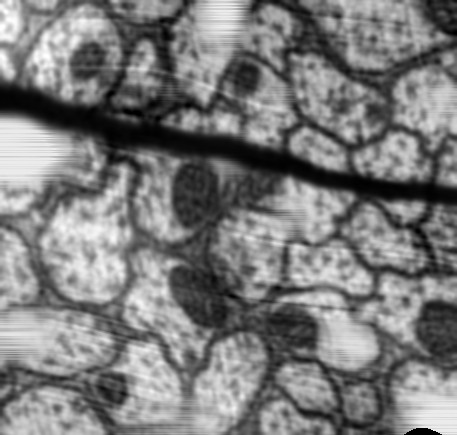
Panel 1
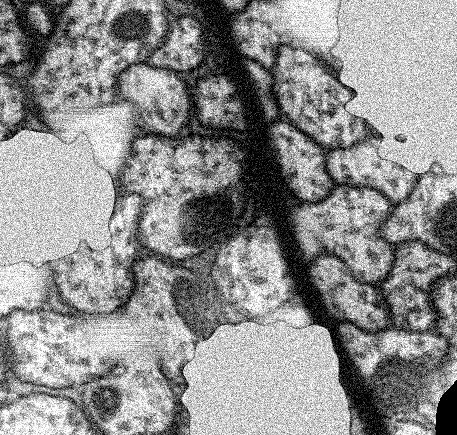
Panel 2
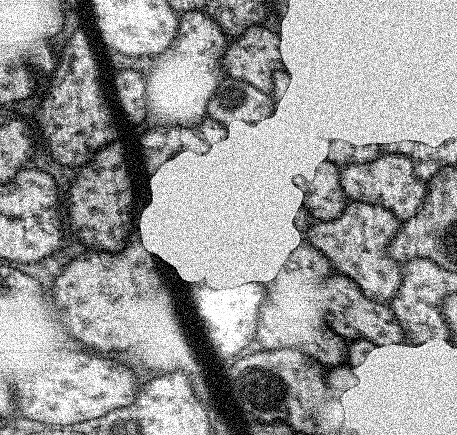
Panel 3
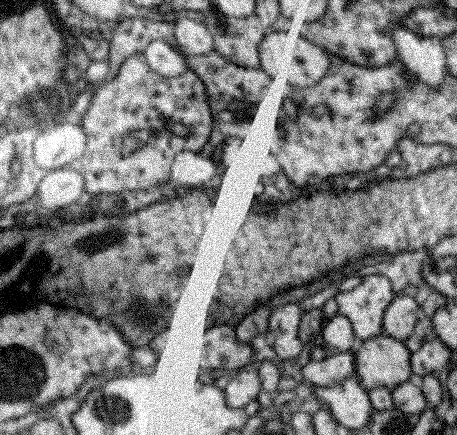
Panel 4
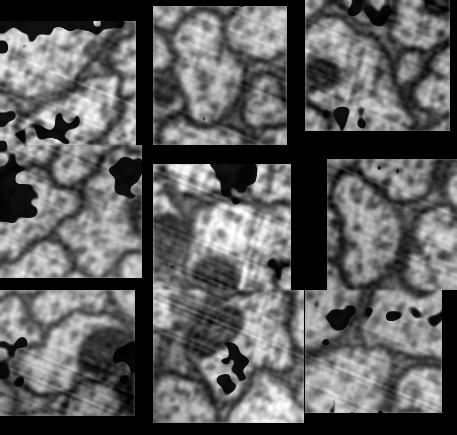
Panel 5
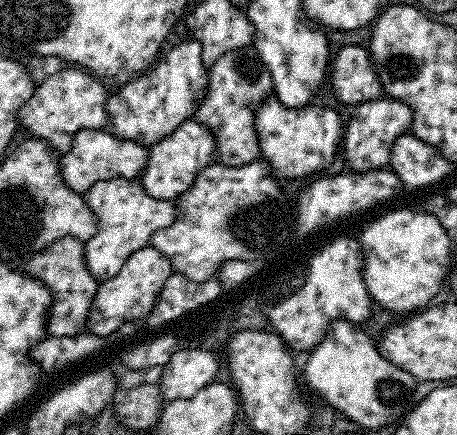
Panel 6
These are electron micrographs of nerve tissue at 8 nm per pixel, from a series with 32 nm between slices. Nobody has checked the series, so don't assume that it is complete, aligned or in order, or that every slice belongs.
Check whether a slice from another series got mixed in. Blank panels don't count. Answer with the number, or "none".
4

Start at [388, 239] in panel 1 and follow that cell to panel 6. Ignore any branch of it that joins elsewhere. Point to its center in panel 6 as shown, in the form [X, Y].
[133, 293]

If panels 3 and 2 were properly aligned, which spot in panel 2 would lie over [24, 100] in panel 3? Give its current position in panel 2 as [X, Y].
[15, 64]

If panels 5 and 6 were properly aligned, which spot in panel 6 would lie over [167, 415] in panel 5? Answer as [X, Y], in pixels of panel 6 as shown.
[242, 367]

